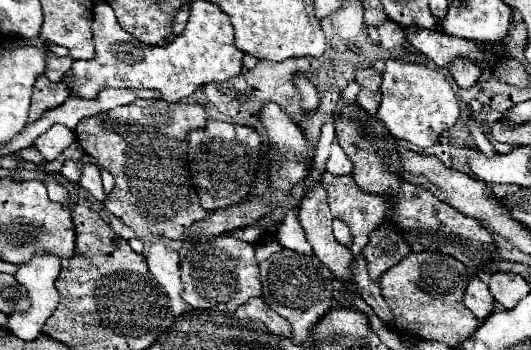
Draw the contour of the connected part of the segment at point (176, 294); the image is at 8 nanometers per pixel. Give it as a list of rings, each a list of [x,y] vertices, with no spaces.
[[[154,241],[146,257],[150,273],[166,289],[172,301],[172,313],[178,317],[186,313],[186,303],[182,299],[182,281],[180,281],[180,255],[164,245],[164,241]]]

